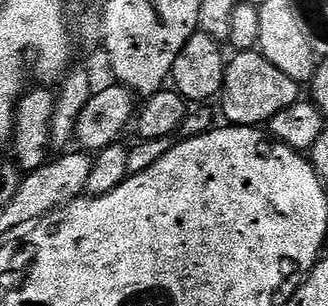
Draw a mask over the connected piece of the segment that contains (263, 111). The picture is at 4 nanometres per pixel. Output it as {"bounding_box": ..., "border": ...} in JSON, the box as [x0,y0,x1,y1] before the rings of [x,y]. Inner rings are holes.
{"bounding_box":[219,51,302,126],"border":[[[260,51],[234,52],[225,66],[225,82],[221,88],[219,104],[230,125],[268,126],[269,120],[279,111],[291,107],[302,96],[302,86],[295,79],[283,75]]]}

